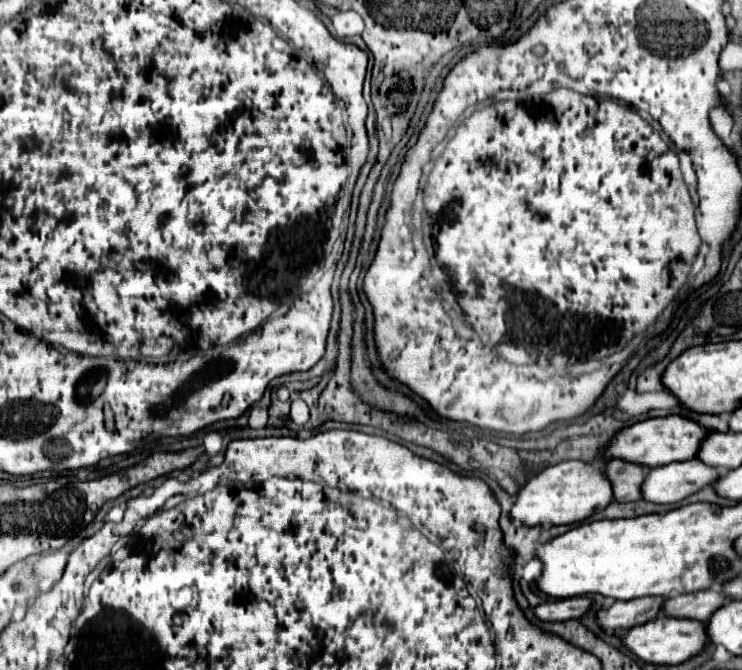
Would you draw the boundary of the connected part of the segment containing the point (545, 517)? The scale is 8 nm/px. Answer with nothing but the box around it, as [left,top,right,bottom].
[511,460,613,524]

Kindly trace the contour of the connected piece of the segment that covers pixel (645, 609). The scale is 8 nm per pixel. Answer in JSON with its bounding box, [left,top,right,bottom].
[597,598,667,630]

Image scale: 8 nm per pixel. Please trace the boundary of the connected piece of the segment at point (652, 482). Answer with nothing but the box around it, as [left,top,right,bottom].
[643,458,717,504]

